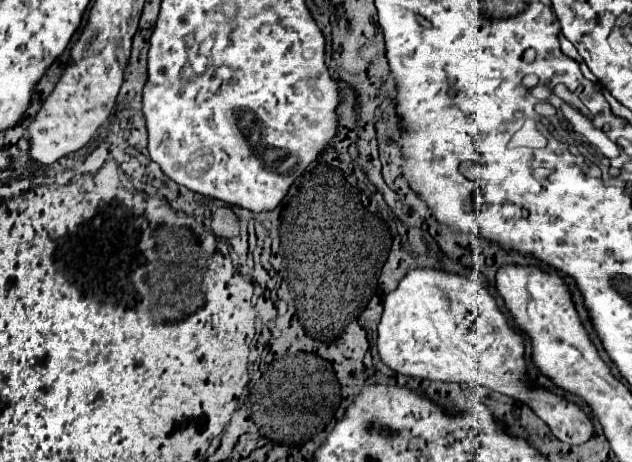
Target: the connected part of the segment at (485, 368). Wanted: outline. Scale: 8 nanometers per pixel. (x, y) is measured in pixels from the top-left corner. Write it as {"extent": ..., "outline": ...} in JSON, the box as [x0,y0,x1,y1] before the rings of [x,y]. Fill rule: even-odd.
{"extent":[378,269,594,443],"outline":[[[412,269],[408,271],[398,289],[388,293],[384,298],[384,313],[378,323],[378,351],[382,361],[404,375],[420,377],[420,379],[432,379],[432,381],[446,381],[446,383],[470,383],[470,385],[482,385],[492,391],[498,391],[502,395],[508,395],[516,401],[522,401],[528,405],[548,427],[550,431],[564,443],[586,443],[594,435],[594,425],[590,417],[580,405],[574,401],[568,401],[564,397],[558,397],[544,387],[538,387],[528,377],[528,365],[524,359],[524,337],[522,333],[514,331],[508,325],[506,315],[502,315],[500,307],[496,305],[496,299],[490,295],[490,291],[480,283],[476,275],[456,275],[446,273],[438,269]]]}

